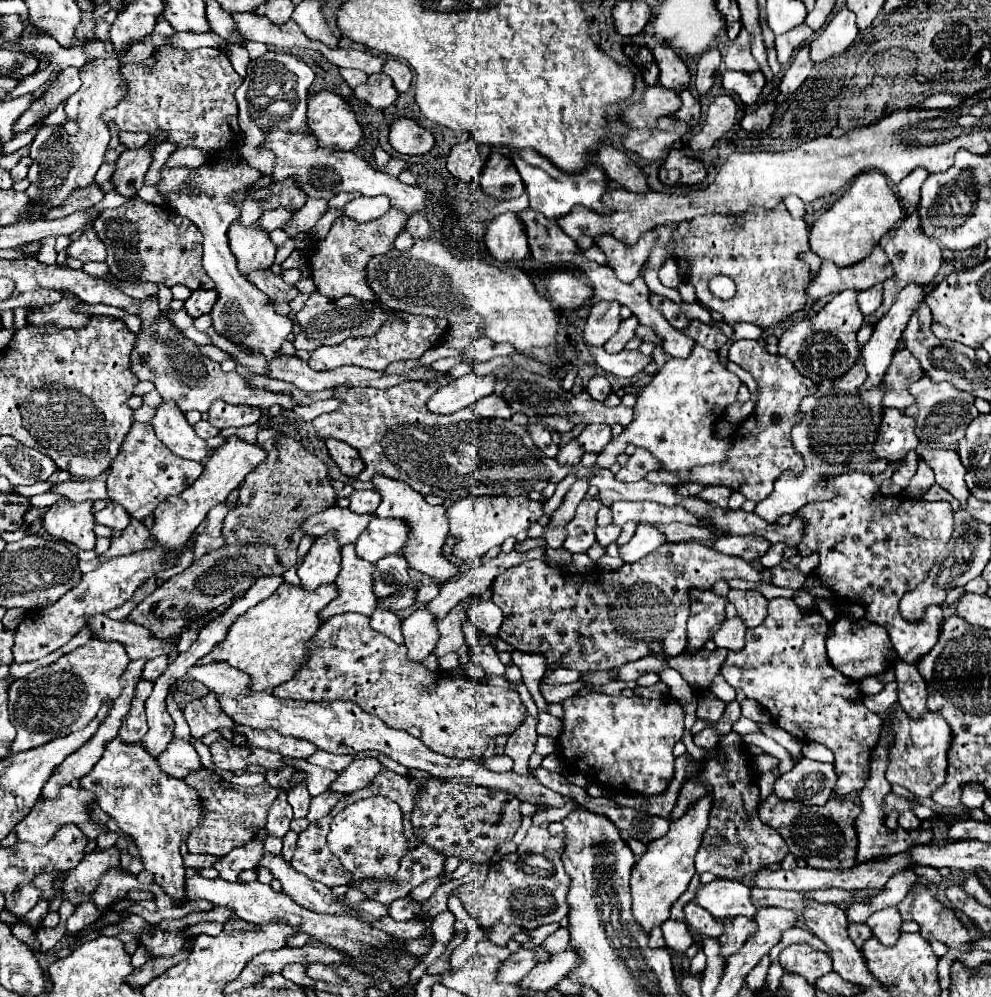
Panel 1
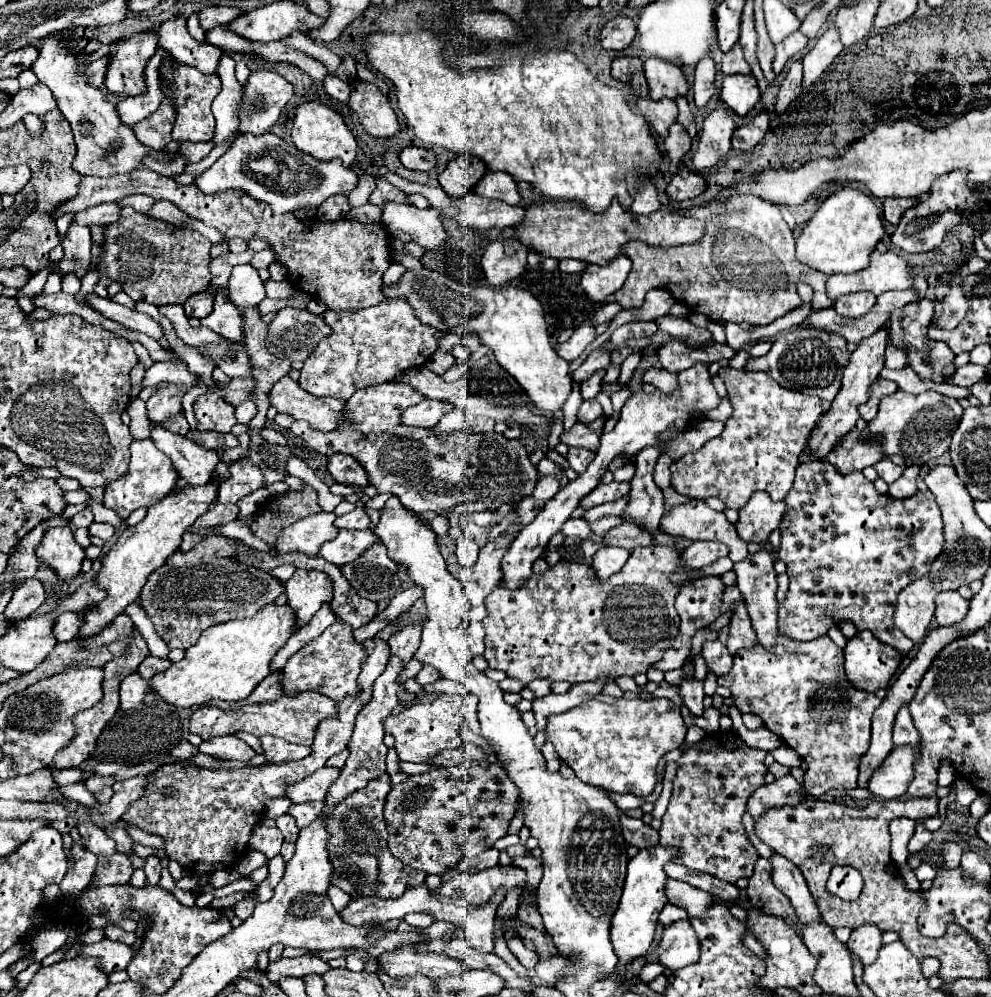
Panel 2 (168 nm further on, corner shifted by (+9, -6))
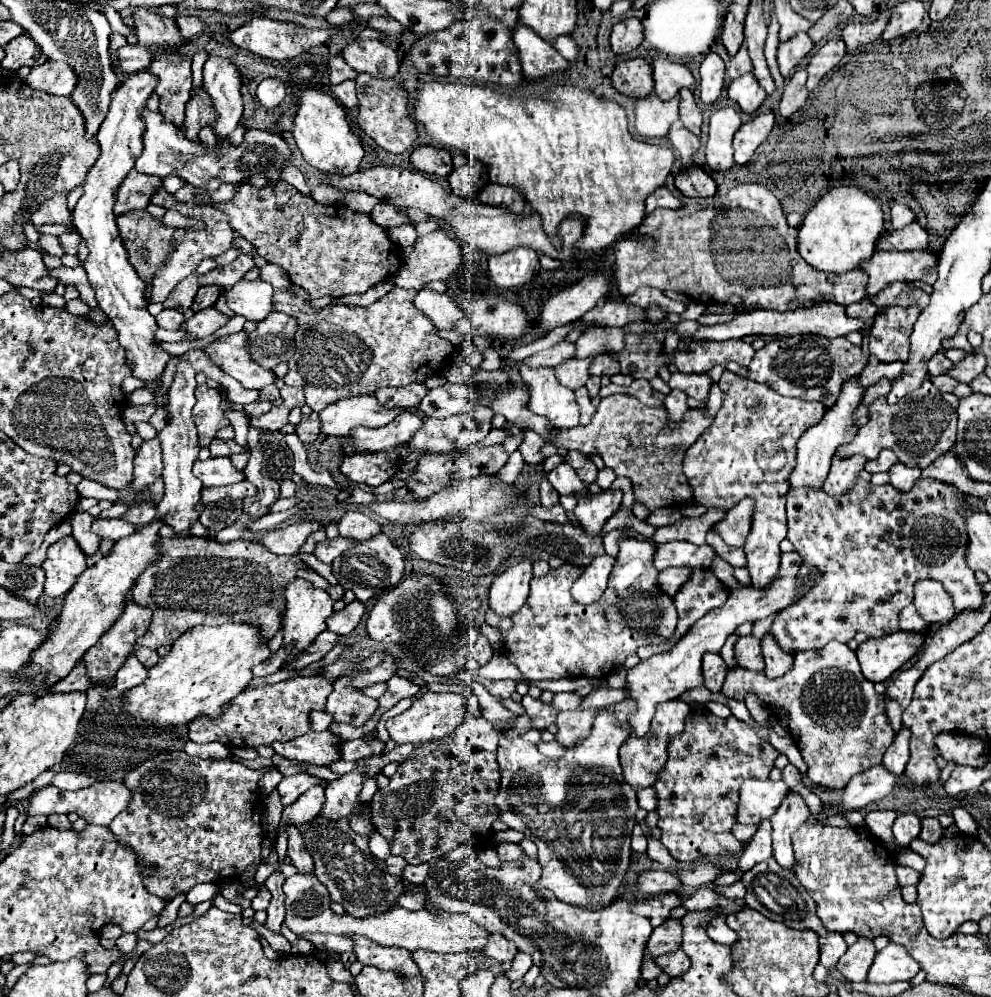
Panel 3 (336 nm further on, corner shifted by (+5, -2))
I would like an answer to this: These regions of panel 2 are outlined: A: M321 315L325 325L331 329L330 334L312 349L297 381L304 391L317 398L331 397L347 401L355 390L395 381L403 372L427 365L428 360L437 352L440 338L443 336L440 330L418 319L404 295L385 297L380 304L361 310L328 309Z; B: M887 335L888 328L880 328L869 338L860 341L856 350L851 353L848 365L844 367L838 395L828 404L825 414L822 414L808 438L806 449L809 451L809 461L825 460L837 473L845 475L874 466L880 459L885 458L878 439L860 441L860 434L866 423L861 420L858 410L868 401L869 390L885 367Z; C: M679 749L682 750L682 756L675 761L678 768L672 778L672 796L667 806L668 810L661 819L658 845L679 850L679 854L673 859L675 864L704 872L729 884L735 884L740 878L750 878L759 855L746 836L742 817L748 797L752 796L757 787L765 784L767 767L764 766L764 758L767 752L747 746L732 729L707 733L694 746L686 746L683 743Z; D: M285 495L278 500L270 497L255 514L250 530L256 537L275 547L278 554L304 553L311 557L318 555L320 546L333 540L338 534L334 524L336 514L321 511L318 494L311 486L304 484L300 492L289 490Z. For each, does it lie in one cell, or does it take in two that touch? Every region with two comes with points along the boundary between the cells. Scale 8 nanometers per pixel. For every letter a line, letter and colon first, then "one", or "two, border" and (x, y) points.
A: one
B: two, border (860, 419), (824, 457), (825, 459)
C: one
D: two, border (321, 511), (301, 517), (284, 527), (276, 536), (275, 546)

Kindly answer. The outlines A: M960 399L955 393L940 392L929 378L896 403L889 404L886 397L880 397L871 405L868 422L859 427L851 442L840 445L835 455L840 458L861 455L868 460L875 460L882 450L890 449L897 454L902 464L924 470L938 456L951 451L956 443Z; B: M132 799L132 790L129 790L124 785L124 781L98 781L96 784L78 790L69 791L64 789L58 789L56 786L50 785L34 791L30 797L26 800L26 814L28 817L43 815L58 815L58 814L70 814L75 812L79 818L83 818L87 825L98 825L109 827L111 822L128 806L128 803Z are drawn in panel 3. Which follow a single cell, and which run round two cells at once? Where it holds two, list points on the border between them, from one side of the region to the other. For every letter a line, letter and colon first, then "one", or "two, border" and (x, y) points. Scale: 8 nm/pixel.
A: one
B: one

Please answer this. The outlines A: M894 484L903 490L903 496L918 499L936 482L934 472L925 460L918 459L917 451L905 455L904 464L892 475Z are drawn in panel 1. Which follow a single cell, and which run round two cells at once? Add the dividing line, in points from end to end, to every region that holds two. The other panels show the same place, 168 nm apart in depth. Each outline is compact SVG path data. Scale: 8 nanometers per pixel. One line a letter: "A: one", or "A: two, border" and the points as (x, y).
A: two, border (918, 459), (912, 478), (903, 488)

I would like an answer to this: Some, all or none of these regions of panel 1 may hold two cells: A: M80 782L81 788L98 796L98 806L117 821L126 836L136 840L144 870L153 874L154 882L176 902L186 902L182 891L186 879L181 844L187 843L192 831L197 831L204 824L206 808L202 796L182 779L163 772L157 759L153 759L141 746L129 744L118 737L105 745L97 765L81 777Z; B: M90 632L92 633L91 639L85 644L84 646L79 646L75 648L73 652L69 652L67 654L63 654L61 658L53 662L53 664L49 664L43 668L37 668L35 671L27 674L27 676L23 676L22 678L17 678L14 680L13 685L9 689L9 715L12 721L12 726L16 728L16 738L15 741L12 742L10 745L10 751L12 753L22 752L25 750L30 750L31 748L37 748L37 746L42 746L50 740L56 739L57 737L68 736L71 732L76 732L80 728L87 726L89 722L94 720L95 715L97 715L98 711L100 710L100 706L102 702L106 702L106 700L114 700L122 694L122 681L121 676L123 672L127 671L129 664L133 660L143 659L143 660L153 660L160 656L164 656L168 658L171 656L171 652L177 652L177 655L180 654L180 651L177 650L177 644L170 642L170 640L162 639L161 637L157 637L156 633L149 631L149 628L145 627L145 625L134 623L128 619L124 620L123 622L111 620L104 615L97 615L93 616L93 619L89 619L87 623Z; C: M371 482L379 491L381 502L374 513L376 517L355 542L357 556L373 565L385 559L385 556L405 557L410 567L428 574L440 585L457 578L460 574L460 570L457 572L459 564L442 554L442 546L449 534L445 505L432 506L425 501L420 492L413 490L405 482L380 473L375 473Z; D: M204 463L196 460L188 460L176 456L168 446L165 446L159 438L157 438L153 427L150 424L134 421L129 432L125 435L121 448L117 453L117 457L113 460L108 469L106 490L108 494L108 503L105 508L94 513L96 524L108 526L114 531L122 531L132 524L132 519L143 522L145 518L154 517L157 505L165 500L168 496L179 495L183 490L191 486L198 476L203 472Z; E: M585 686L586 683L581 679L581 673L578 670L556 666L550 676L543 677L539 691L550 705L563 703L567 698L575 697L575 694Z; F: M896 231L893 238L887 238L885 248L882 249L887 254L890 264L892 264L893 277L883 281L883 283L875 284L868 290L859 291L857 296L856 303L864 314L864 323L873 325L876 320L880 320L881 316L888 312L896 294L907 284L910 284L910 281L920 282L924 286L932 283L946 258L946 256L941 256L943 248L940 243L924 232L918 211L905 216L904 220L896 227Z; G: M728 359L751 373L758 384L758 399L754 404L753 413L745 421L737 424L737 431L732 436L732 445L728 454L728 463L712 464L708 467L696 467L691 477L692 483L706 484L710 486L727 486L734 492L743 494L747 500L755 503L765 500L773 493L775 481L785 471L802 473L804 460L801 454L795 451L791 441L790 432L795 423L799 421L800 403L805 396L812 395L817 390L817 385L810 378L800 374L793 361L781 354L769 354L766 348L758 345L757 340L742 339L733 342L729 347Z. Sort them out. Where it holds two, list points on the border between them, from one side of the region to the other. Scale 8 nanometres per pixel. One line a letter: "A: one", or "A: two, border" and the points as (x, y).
A: one
B: two, border (92, 637), (119, 641), (124, 646), (125, 653), (131, 661)
C: two, border (376, 517), (400, 518), (409, 526), (408, 541), (404, 548), (405, 556)
D: two, border (109, 500), (120, 503), (132, 518)
E: two, border (580, 679), (567, 684), (543, 682)
F: two, border (883, 283), (882, 299), (879, 307), (871, 314), (864, 316)
G: one

